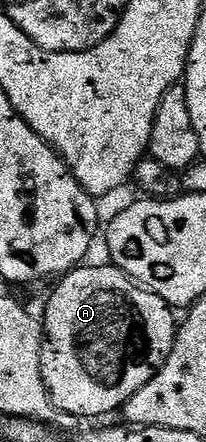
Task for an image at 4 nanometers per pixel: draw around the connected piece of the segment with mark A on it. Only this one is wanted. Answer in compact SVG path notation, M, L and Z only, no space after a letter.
M80 264L71 270L68 274L62 275L54 283L55 291L51 294L51 299L47 302L47 311L41 314L41 325L43 328L43 347L41 348L41 376L47 389L47 395L51 397L51 403L55 405L56 411L67 414L76 414L79 418L95 418L98 414L111 414L118 411L126 404L133 395L159 371L165 364L169 352L175 343L177 333L177 318L175 322L176 311L168 306L167 301L161 296L157 296L153 291L139 285L135 279L131 278L123 270L114 264L107 266L87 266Z

